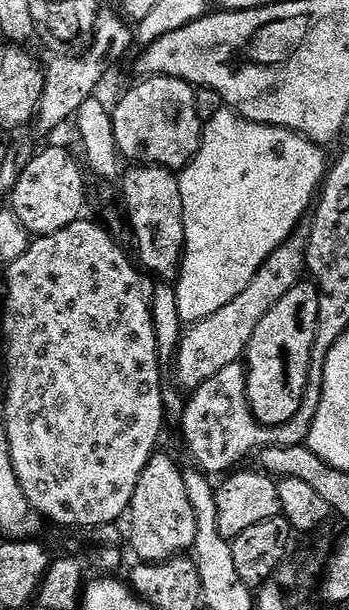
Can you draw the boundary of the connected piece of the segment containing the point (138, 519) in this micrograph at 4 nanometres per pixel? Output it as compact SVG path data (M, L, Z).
M155 452L148 460L128 511L130 546L143 563L166 562L175 556L185 555L196 540L196 512L192 512L192 503L188 500L183 467L178 467L162 453Z

